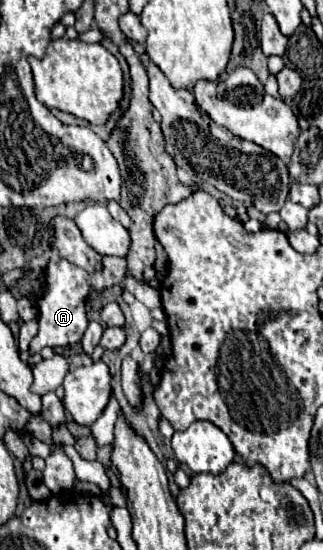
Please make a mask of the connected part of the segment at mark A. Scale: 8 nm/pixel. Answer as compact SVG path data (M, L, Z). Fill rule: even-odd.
M56 261L48 263L46 267L46 293L38 301L38 323L40 331L30 343L30 353L40 353L42 347L64 347L74 345L82 339L88 317L86 317L86 297L90 293L90 277L84 269L68 263L68 261Z

